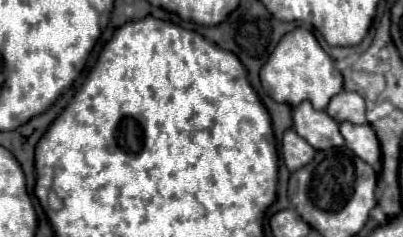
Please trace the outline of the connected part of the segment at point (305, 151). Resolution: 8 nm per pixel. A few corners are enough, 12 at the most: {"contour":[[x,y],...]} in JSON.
{"contour":[[288,129],[282,157],[290,171],[314,159],[314,147]]}

